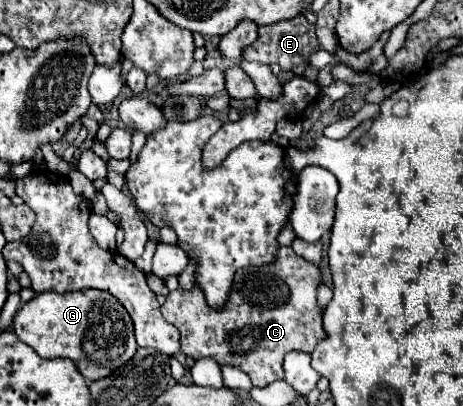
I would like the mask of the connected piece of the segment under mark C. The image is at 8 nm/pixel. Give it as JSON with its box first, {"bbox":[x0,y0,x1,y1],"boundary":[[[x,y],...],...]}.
{"bbox":[160,247,326,387],"boundary":[[[280,247],[278,259],[272,265],[266,267],[248,267],[240,269],[234,277],[234,285],[230,291],[230,299],[224,311],[214,311],[206,305],[204,293],[200,287],[194,287],[192,291],[176,289],[168,295],[166,303],[160,307],[164,319],[180,329],[182,333],[182,351],[194,359],[200,357],[212,357],[220,365],[232,365],[242,369],[256,387],[266,387],[278,379],[284,379],[282,359],[288,351],[306,351],[312,353],[320,339],[324,339],[326,331],[322,325],[324,309],[316,301],[316,289],[322,283],[320,267],[302,259],[294,253],[292,247]]]}

